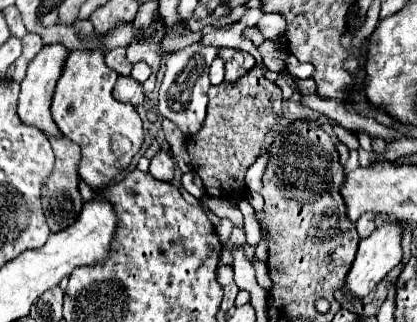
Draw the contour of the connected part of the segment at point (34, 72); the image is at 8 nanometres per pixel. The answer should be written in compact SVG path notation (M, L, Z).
M61 43L45 45L39 51L39 55L29 63L27 75L21 81L21 95L19 95L19 109L17 109L17 113L19 113L23 123L35 125L37 129L41 129L47 135L61 135L61 131L57 129L57 125L55 125L55 121L51 117L51 99L53 99L55 85L57 85L57 81L61 77L61 71L63 71L67 55L69 55L69 49L63 47Z

